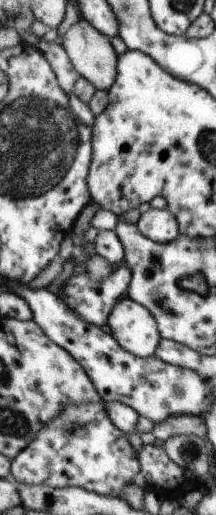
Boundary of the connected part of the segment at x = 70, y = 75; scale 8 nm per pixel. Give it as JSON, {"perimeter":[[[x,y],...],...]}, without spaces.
{"perimeter":[[[40,41],[37,45],[38,49],[47,56],[56,72],[56,78],[60,82],[60,86],[64,88],[65,94],[71,98],[74,90],[75,82],[79,74],[73,68],[71,60],[69,60],[67,52],[59,41]]]}

